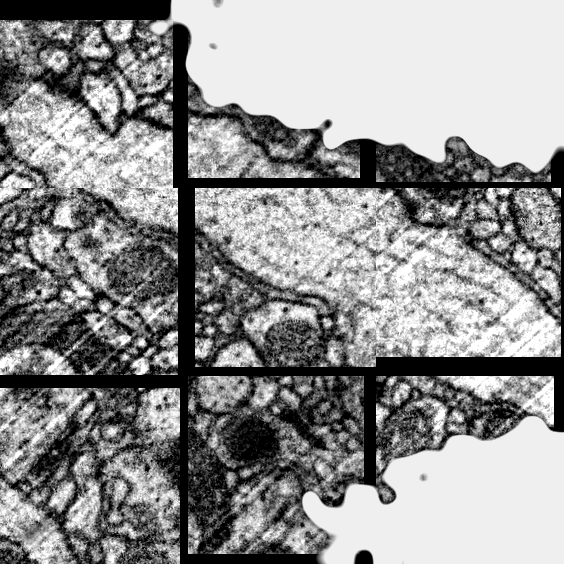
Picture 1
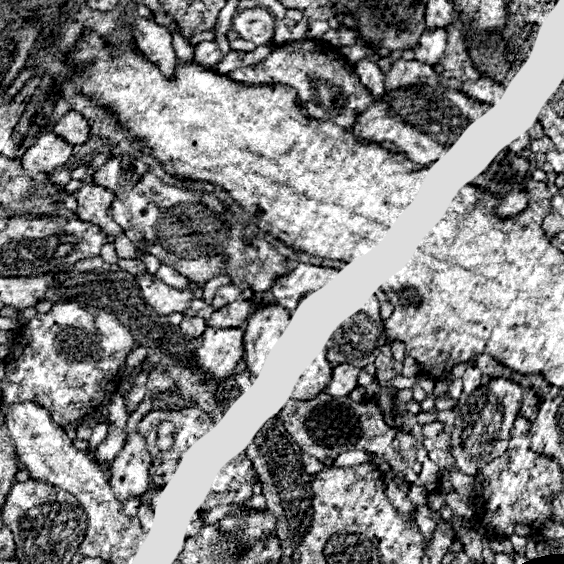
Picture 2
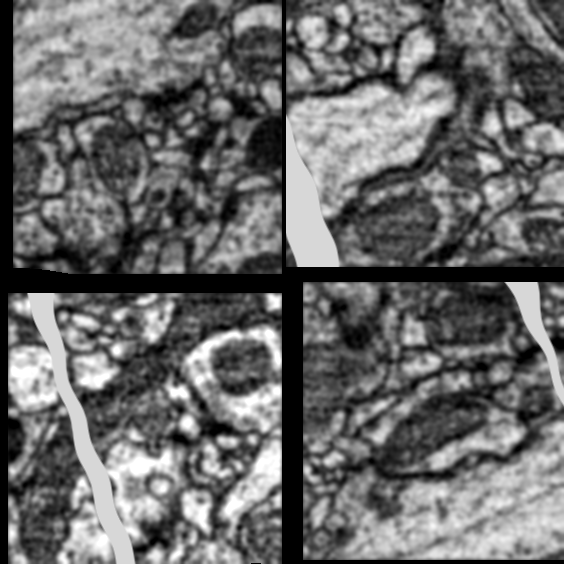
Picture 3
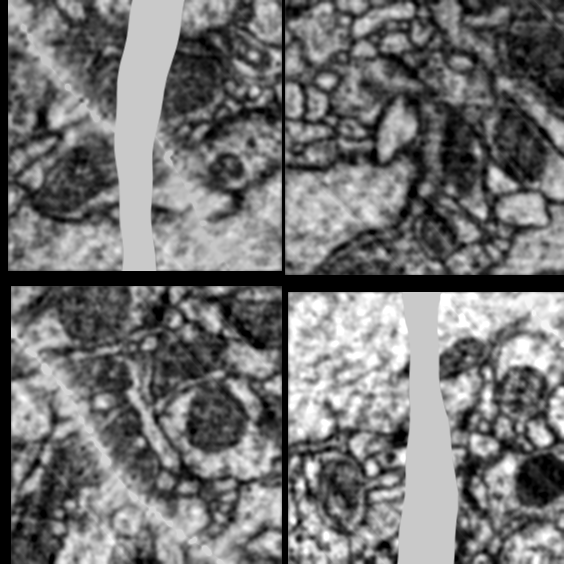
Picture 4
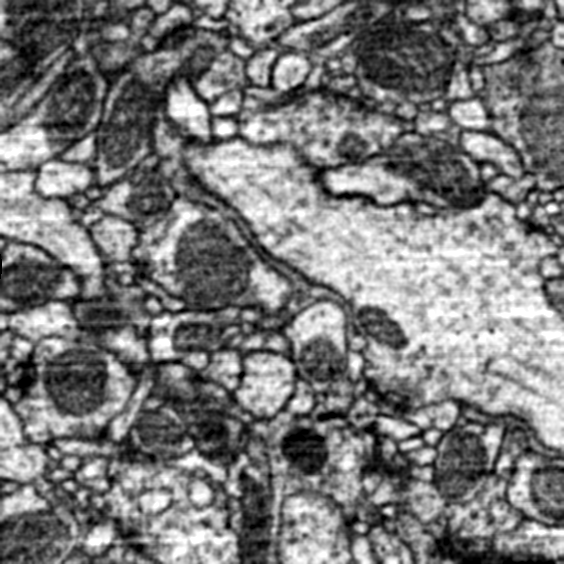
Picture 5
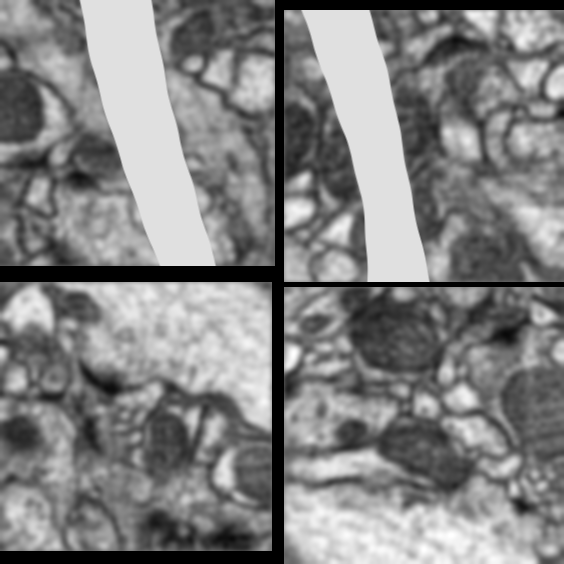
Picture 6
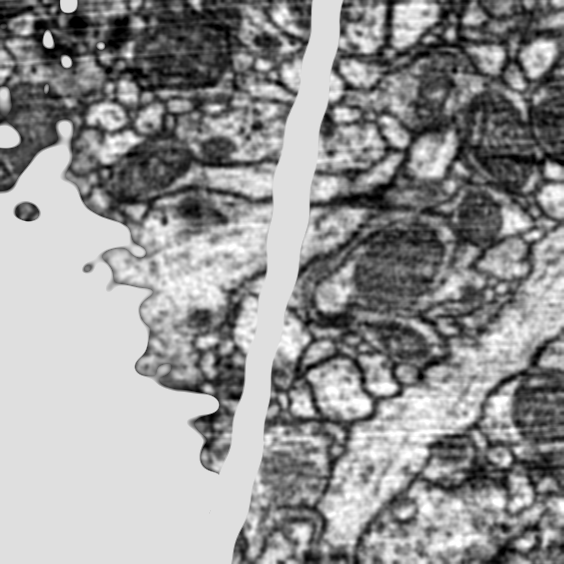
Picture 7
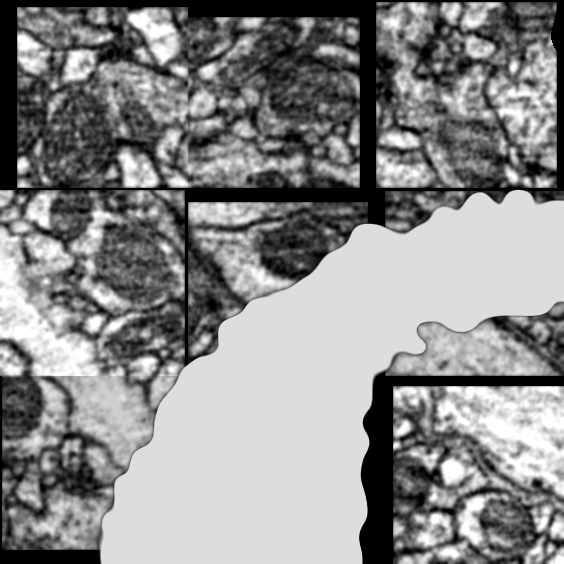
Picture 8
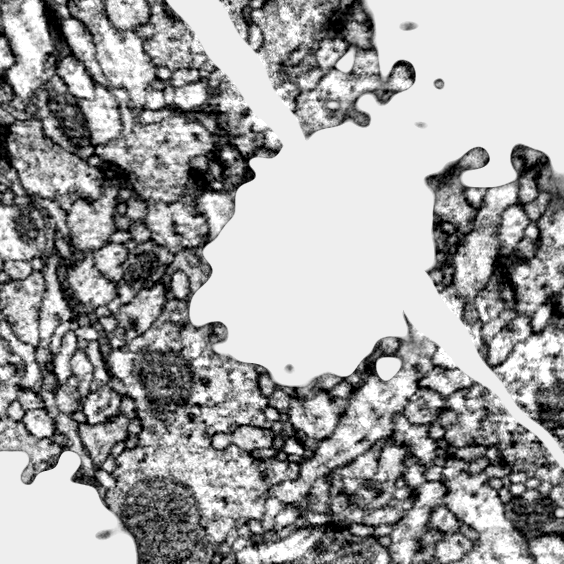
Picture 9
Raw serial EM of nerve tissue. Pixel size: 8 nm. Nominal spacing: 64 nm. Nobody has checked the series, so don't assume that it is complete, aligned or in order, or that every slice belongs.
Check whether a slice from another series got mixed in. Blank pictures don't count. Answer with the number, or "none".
9

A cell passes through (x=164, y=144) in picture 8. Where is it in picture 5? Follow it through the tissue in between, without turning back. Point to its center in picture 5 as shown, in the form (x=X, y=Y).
(x=229, y=104)

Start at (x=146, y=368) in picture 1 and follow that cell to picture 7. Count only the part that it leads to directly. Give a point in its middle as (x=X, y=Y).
(x=407, y=375)

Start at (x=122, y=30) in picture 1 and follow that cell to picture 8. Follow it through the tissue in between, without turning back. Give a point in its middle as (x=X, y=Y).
(x=79, y=64)

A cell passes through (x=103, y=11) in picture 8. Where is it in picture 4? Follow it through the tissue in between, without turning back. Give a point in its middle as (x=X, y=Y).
(x=421, y=31)

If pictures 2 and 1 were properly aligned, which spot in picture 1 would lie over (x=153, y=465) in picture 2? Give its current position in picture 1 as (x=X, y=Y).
(x=105, y=517)

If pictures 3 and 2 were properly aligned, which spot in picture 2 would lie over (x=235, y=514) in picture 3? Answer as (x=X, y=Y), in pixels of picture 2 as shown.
(x=92, y=496)

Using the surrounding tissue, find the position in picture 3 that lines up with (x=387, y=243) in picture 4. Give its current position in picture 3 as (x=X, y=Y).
(x=410, y=171)

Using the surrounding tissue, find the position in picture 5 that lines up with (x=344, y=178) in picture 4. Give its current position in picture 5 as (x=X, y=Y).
(x=238, y=150)

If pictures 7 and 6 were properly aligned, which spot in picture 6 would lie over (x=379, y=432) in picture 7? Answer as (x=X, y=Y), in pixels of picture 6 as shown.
(x=219, y=121)

